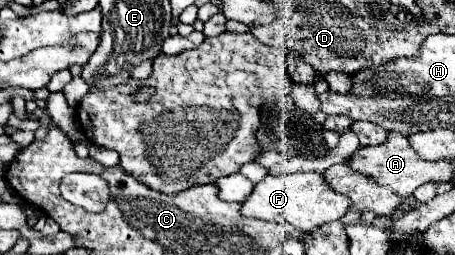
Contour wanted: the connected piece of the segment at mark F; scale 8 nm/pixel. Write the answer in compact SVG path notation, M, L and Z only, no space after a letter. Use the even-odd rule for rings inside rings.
M294 173L280 177L266 175L242 203L242 215L276 223L286 221L300 231L314 231L324 223L340 219L348 211L348 205L350 199L332 191L318 173Z

